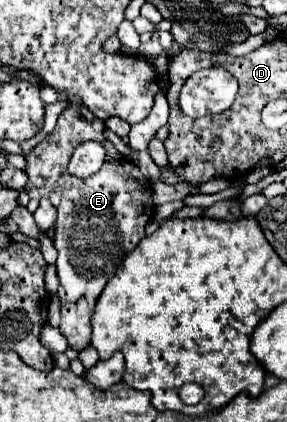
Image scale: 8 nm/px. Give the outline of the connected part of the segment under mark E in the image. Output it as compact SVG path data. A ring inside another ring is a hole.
M76 103L61 113L54 133L38 143L26 157L26 191L30 199L46 197L58 211L54 245L58 249L60 333L76 351L90 345L90 315L94 305L116 267L144 237L144 227L154 213L150 181L132 161L116 151L116 147L104 137L104 129L104 121L94 117L84 105ZM82 141L98 141L108 153L104 167L90 179L72 177L66 169L74 149Z

